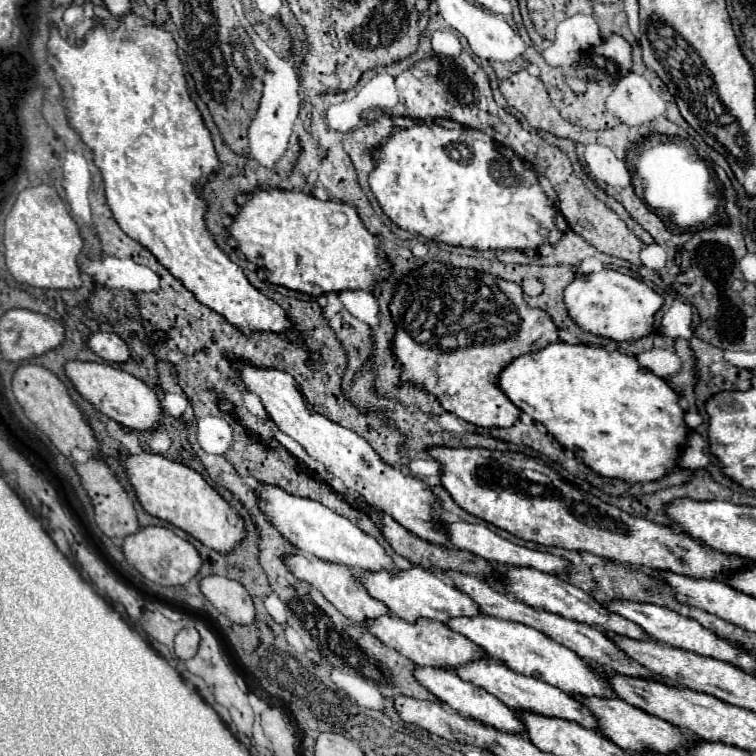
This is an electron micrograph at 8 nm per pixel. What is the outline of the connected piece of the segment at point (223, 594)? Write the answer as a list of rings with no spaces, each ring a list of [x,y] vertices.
[[[206,576],[200,580],[200,590],[212,606],[232,622],[242,626],[254,622],[256,610],[252,606],[252,598],[240,582],[224,576]]]

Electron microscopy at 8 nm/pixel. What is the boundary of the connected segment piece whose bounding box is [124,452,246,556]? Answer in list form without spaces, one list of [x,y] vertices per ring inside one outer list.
[[[148,452],[126,456],[124,466],[130,484],[134,486],[138,500],[148,514],[170,522],[172,526],[184,530],[186,534],[200,540],[204,546],[224,556],[244,542],[246,526],[242,516],[196,470]]]

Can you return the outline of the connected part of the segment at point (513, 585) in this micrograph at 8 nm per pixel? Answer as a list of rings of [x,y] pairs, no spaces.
[[[500,566],[500,572],[506,576],[506,590],[512,596],[516,596],[518,600],[522,600],[524,604],[532,606],[532,608],[540,608],[540,610],[564,616],[568,620],[576,620],[576,622],[582,622],[582,624],[588,624],[588,626],[596,626],[604,632],[616,632],[618,636],[632,636],[634,640],[650,640],[650,636],[638,624],[632,624],[624,616],[616,616],[614,612],[608,612],[608,608],[604,608],[602,604],[592,600],[590,594],[576,588],[566,578],[544,574],[544,572],[538,572],[534,568],[506,568],[506,566]]]

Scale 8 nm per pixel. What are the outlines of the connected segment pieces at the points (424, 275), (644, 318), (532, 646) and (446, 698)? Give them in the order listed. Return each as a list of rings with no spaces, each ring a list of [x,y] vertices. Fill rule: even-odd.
[[[428,262],[404,276],[390,302],[390,312],[396,324],[392,348],[396,360],[402,364],[402,382],[420,382],[440,400],[446,412],[482,428],[510,428],[520,420],[520,410],[500,392],[496,376],[500,376],[516,356],[538,352],[548,344],[560,342],[554,320],[544,310],[530,308],[518,284],[486,272],[460,270],[440,262]]]
[[[610,268],[576,278],[564,290],[564,302],[568,306],[570,318],[582,330],[616,342],[632,342],[654,334],[654,316],[664,306],[664,298],[650,286]]]
[[[482,614],[476,618],[466,618],[466,616],[452,618],[448,622],[448,628],[452,628],[454,632],[476,642],[482,650],[486,650],[490,654],[490,658],[504,662],[514,672],[524,674],[524,676],[534,676],[542,682],[548,682],[550,686],[560,688],[566,694],[572,694],[572,696],[616,696],[614,692],[608,692],[608,684],[604,684],[604,680],[600,680],[600,676],[592,676],[592,668],[588,668],[586,660],[582,660],[572,650],[564,648],[562,644],[550,640],[548,636],[544,636],[542,632],[538,632],[530,626]]]
[[[416,666],[414,676],[424,688],[428,688],[442,704],[450,706],[452,710],[456,710],[464,716],[470,716],[482,724],[488,724],[492,728],[500,728],[502,732],[520,732],[520,734],[526,732],[526,724],[516,710],[508,708],[502,700],[498,700],[496,696],[492,696],[484,688],[476,688],[472,682],[460,680],[460,676],[456,676],[456,672],[442,670],[442,668],[430,668],[430,666]]]

